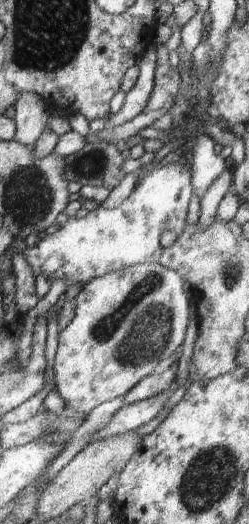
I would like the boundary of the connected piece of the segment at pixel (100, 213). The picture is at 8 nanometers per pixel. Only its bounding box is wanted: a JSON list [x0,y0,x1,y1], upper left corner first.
[22,160,193,284]

